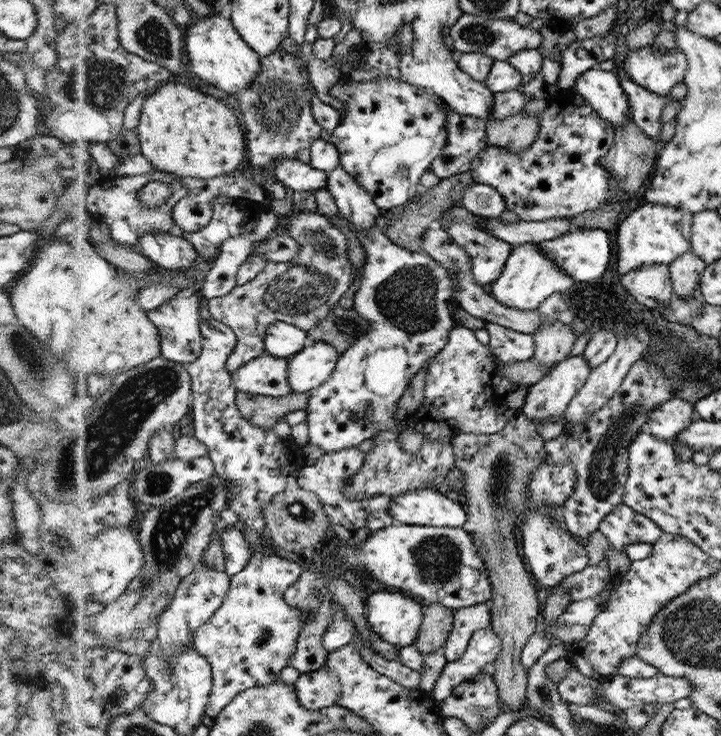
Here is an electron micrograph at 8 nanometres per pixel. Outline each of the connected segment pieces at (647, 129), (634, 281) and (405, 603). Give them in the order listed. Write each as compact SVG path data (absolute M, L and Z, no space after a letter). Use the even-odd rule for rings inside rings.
M630 78L622 80L624 92L630 105L631 120L650 138L658 139L662 132L663 108L668 99L664 95L649 91L647 87L632 82Z
M665 264L636 267L636 269L620 276L620 284L648 309L666 306L674 292L671 268Z
M378 591L366 600L368 626L397 649L413 645L423 624L423 607L402 592Z

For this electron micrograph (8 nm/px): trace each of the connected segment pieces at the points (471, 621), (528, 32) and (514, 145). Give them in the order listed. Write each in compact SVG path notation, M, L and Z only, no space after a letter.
M486 602L455 610L454 625L443 647L447 662L456 662L466 653L472 634L491 626L491 616Z
M462 14L450 29L454 49L459 54L482 53L494 60L508 61L508 57L522 49L538 49L542 44L542 34L526 26L520 26L513 19L492 20L486 17Z
M524 110L511 117L487 121L488 145L506 147L510 151L527 149L536 140L539 132L540 121L538 121L538 117L526 115Z

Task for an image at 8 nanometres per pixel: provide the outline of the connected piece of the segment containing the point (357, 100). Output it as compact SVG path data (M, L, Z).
M343 76L329 90L329 94L341 100L346 112L340 118L340 124L332 130L328 141L340 152L340 166L348 171L364 190L375 198L375 204L383 211L396 206L404 206L420 190L420 177L430 171L444 145L448 144L448 114L442 112L444 102L424 87L412 85L392 76L382 76L370 82L349 84Z

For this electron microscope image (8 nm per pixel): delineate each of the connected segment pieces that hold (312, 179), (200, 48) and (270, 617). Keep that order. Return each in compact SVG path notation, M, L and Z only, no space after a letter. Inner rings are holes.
M285 159L273 169L277 178L287 187L298 192L316 192L327 187L327 172L298 159Z
M218 13L217 16L199 18L195 16L189 27L186 28L186 53L194 72L204 78L206 82L237 94L258 79L262 71L262 56L243 37L239 28L231 20L229 13Z
M264 552L255 554L247 568L233 576L232 590L216 616L207 625L196 628L194 639L184 644L184 647L204 653L214 668L214 688L207 710L211 717L220 716L240 693L282 678L282 670L290 666L292 656L299 652L299 638L308 618L304 616L304 610L287 601L287 590L299 581L304 572L304 566L298 562Z

